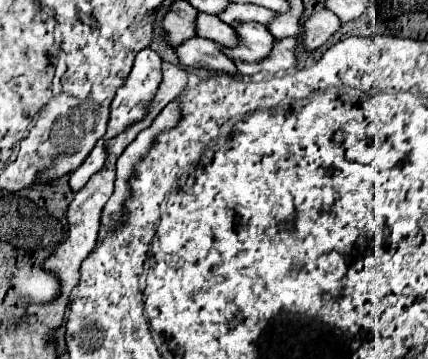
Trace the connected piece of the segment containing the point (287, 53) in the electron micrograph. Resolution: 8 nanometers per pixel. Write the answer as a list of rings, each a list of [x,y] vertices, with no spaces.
[[[282,38],[282,40],[276,40],[270,56],[262,62],[254,62],[254,64],[248,64],[248,62],[236,62],[238,66],[238,72],[244,74],[244,76],[254,76],[258,72],[268,72],[268,74],[278,74],[278,72],[290,72],[290,70],[296,70],[296,46],[298,46],[298,40],[296,38]]]

